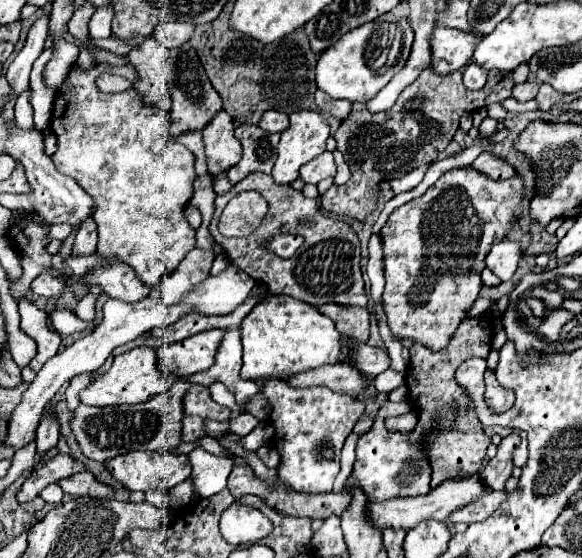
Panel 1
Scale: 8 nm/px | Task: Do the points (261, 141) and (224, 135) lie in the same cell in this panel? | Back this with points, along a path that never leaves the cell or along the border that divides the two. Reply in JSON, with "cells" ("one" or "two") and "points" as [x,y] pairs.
{"cells":"two","points":[[227,171],[241,160],[243,154],[242,145],[235,135],[235,127]]}

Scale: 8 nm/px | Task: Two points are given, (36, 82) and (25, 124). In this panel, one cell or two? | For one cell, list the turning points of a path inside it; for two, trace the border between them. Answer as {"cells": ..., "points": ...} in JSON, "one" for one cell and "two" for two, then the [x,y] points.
{"cells":"two","points":[[29,87],[31,87],[29,101],[32,105],[32,108],[34,109],[35,129]]}

